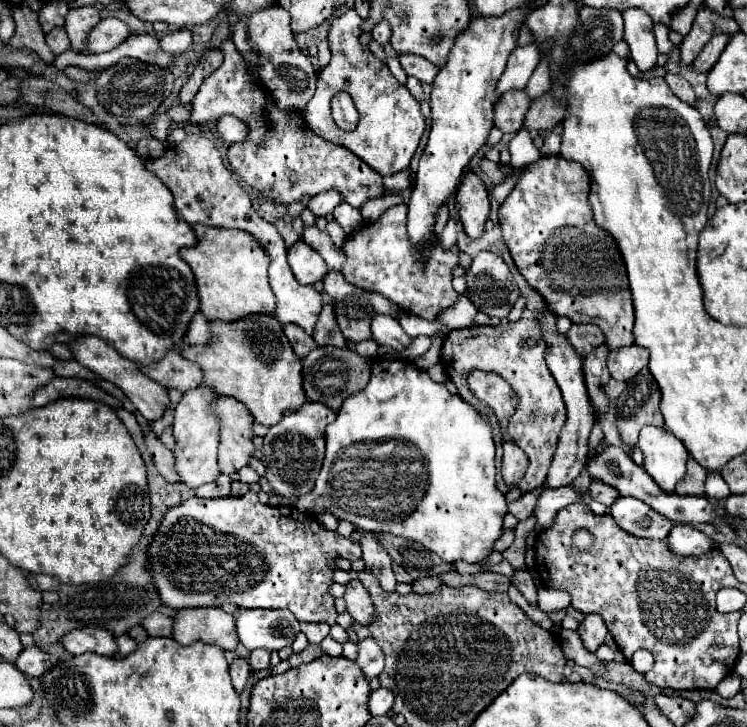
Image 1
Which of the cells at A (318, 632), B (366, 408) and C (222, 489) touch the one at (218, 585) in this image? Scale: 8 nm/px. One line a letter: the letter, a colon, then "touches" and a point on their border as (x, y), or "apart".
A: touches (316, 622)
B: touches (302, 510)
C: touches (212, 497)

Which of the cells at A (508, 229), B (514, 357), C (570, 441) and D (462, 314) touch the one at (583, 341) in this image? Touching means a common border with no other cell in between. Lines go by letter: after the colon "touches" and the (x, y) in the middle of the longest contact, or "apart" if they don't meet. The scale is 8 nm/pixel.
A: touches (594, 324)
B: apart
C: touches (573, 346)
D: apart

